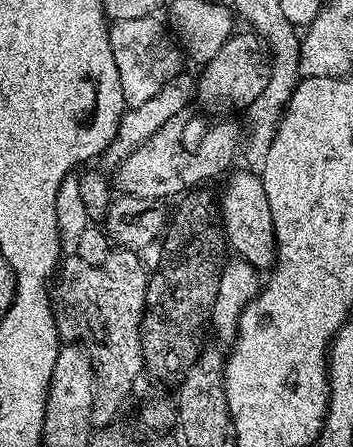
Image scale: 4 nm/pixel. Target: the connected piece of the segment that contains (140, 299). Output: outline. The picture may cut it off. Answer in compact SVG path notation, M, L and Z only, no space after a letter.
M114 249L111 250L110 255L100 265L88 265L83 259L78 258L77 254L70 253L70 256L63 261L62 264L57 264L56 274L52 279L52 286L49 288L50 293L50 306L54 309L54 320L58 323L58 338L59 340L65 341L70 345L78 345L86 348L86 354L89 355L91 363L94 365L94 412L90 418L91 428L94 429L106 429L111 426L110 423L114 419L114 414L118 411L118 406L121 405L125 399L126 394L134 387L134 382L138 379L138 374L143 374L144 364L142 362L142 314L146 308L146 284L148 282L148 267L141 263L139 252L127 251L125 249Z

